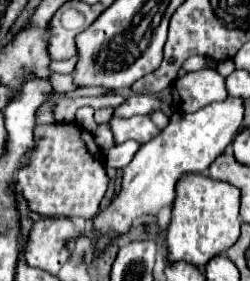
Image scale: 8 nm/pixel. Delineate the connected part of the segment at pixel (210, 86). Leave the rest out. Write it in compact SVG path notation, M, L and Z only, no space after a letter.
M202 69L196 73L186 73L176 79L174 105L184 113L194 113L214 101L224 101L228 91L224 87L224 77L214 69Z

